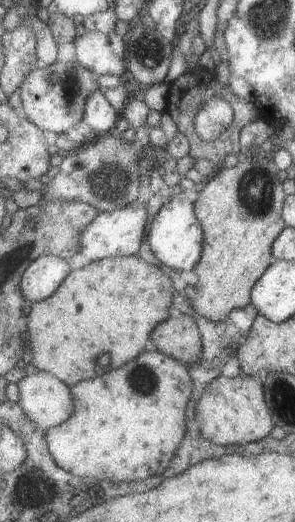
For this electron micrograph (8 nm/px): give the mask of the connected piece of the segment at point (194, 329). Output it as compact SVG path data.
M182 314L167 319L157 325L151 339L157 350L175 357L189 367L203 358L204 338L197 319L191 315Z

